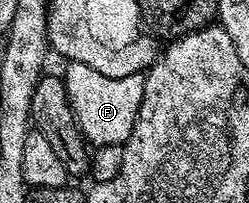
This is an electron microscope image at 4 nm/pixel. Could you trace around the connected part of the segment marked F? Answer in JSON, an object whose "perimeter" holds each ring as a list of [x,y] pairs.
{"perimeter":[[[70,61],[67,66],[64,72],[67,99],[82,136],[94,147],[122,145],[138,118],[145,76],[137,73],[124,75],[124,79],[108,79],[108,75],[100,75],[100,71],[92,71],[92,67],[84,67],[84,63],[79,61]]]}

